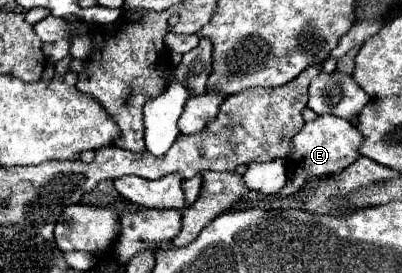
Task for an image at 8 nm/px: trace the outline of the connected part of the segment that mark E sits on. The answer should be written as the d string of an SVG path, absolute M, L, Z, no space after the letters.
M318 116L312 122L306 122L302 126L302 130L292 138L292 150L288 160L288 182L286 186L280 190L278 196L286 198L292 196L296 192L302 190L302 186L314 178L320 176L334 176L336 172L342 172L344 168L348 168L350 164L354 164L360 154L360 146L362 146L362 132L358 128L354 128L348 120L338 118L338 116Z

